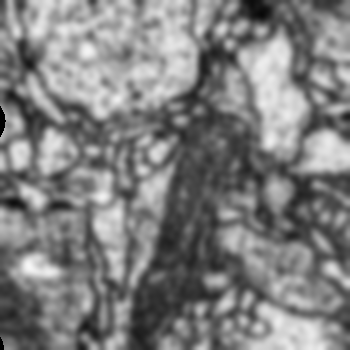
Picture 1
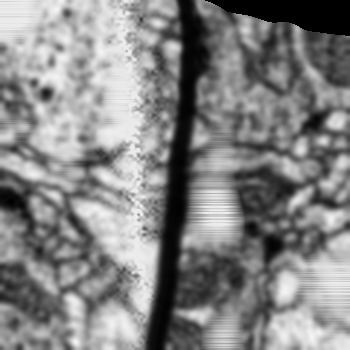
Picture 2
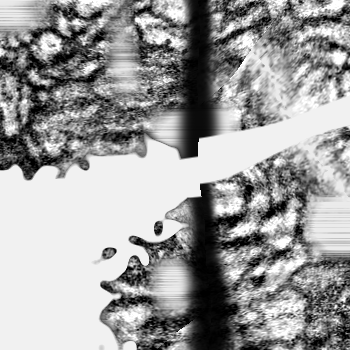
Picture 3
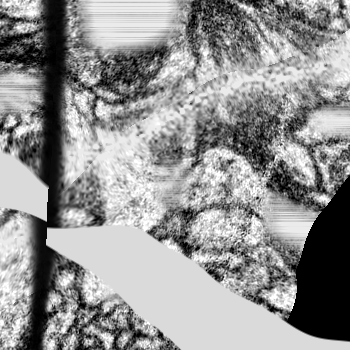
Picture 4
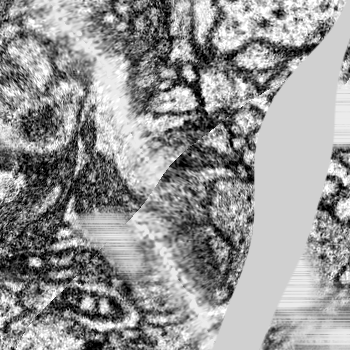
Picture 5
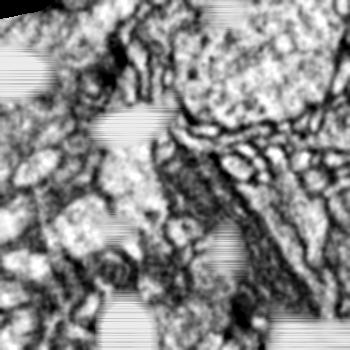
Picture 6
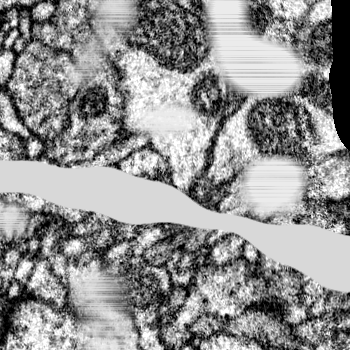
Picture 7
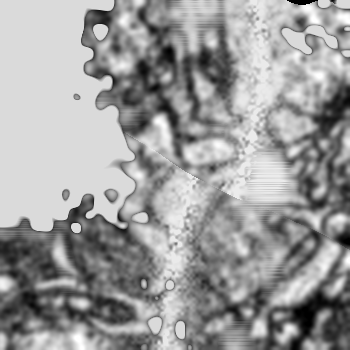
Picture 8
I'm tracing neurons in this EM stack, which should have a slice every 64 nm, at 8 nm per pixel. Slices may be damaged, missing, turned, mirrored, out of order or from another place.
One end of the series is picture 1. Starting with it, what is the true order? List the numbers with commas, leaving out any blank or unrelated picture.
1, 6, 2, 4, 5, 8, 7, 3

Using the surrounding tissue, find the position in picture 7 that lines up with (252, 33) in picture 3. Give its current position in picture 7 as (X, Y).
(73, 323)

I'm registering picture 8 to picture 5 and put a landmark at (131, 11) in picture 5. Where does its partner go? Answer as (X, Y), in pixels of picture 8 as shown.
(161, 53)

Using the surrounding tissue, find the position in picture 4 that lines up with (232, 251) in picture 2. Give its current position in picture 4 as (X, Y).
(199, 15)

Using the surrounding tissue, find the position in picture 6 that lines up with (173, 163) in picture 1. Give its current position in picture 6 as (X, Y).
(236, 182)

